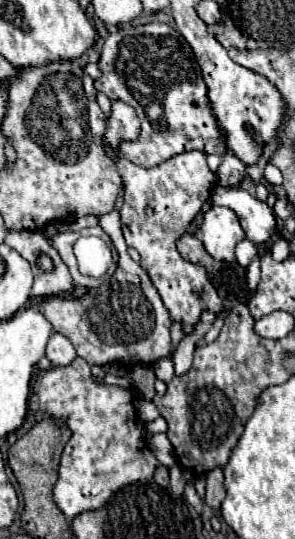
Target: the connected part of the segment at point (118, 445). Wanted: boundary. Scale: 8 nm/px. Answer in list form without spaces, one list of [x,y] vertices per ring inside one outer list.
[[[76,357],[70,365],[54,367],[44,373],[44,377],[40,379],[38,399],[44,413],[66,421],[66,425],[72,431],[72,437],[62,451],[58,479],[54,485],[54,501],[68,519],[72,519],[82,511],[100,509],[100,505],[104,505],[110,499],[110,495],[124,485],[136,481],[152,482],[158,461],[150,453],[148,445],[142,441],[142,433],[136,427],[136,409],[134,409],[136,393],[132,389],[120,389],[114,385],[94,385],[90,379],[90,365],[82,357]]]

